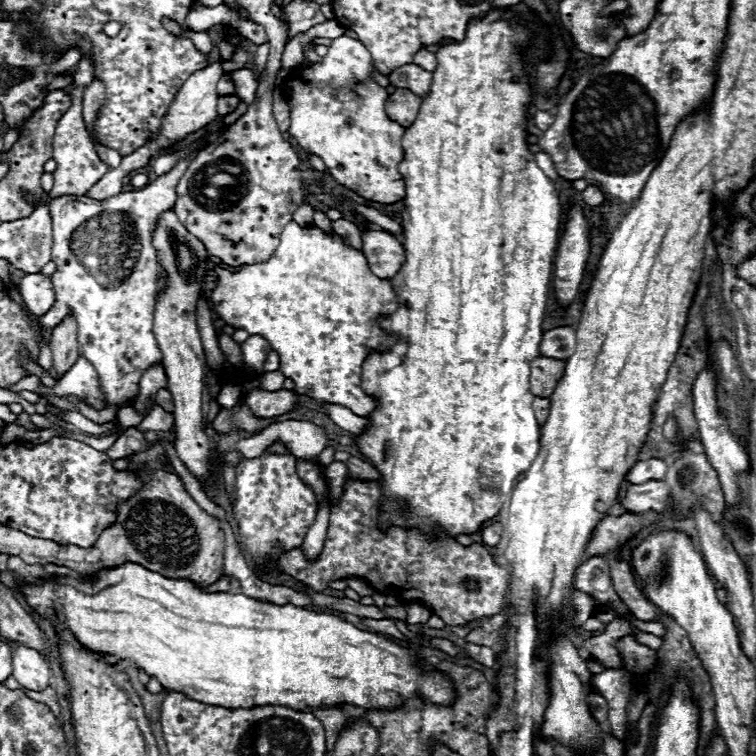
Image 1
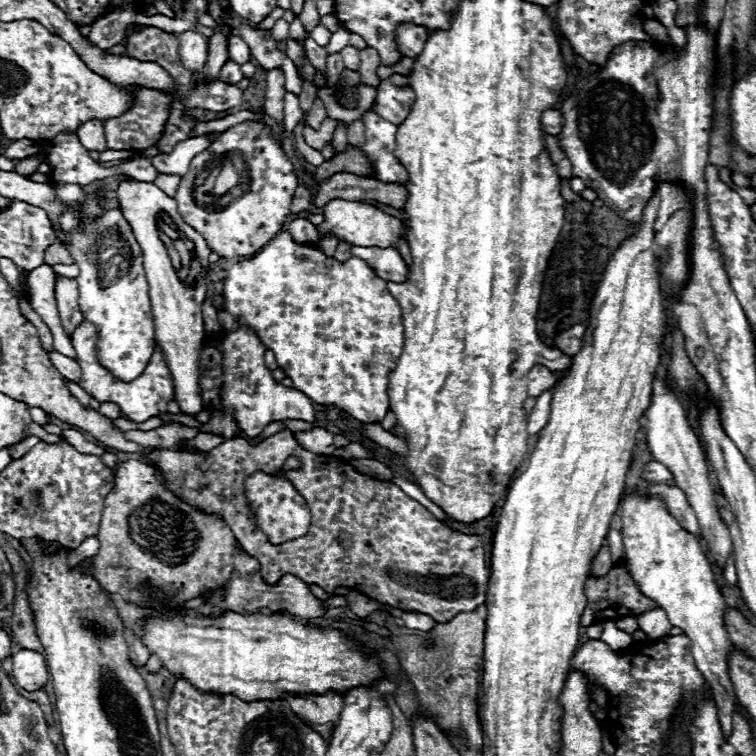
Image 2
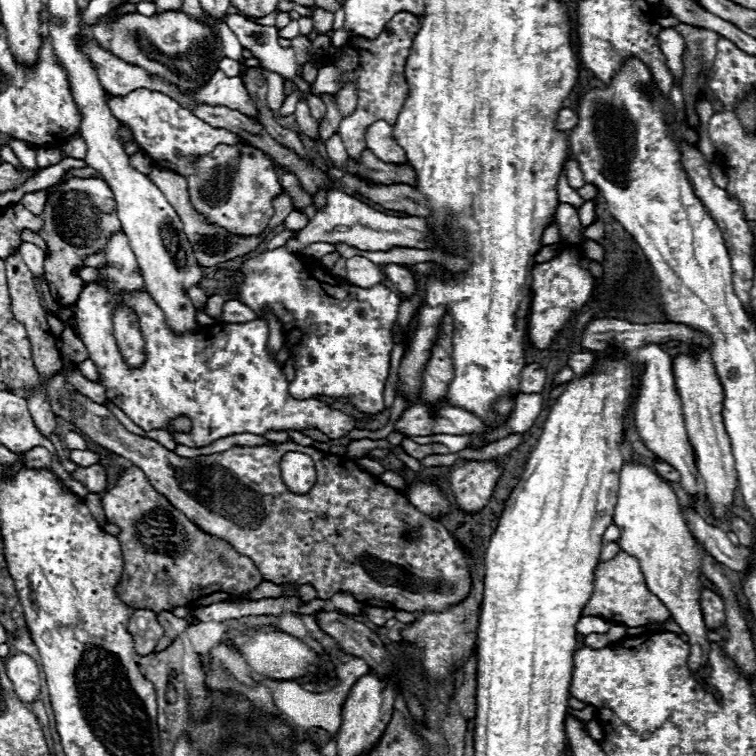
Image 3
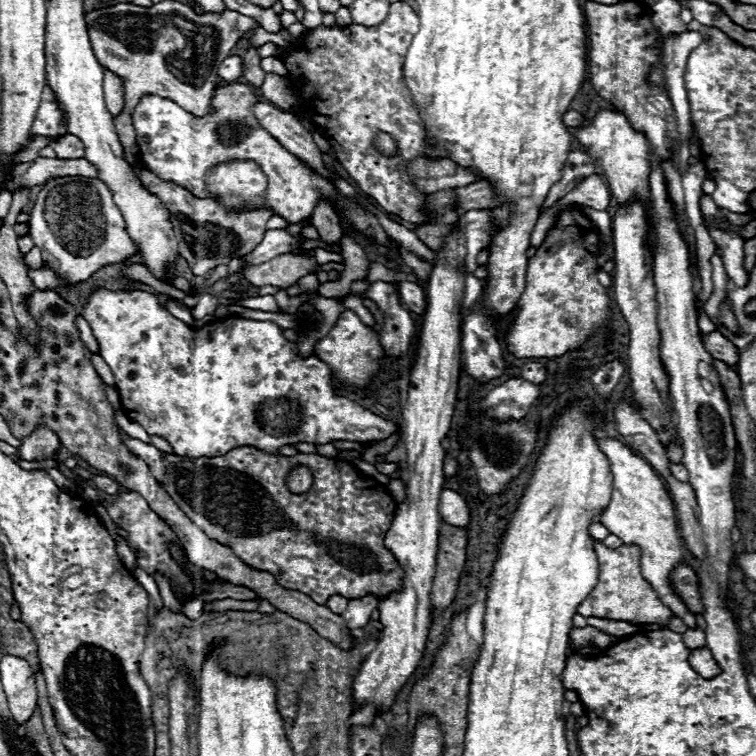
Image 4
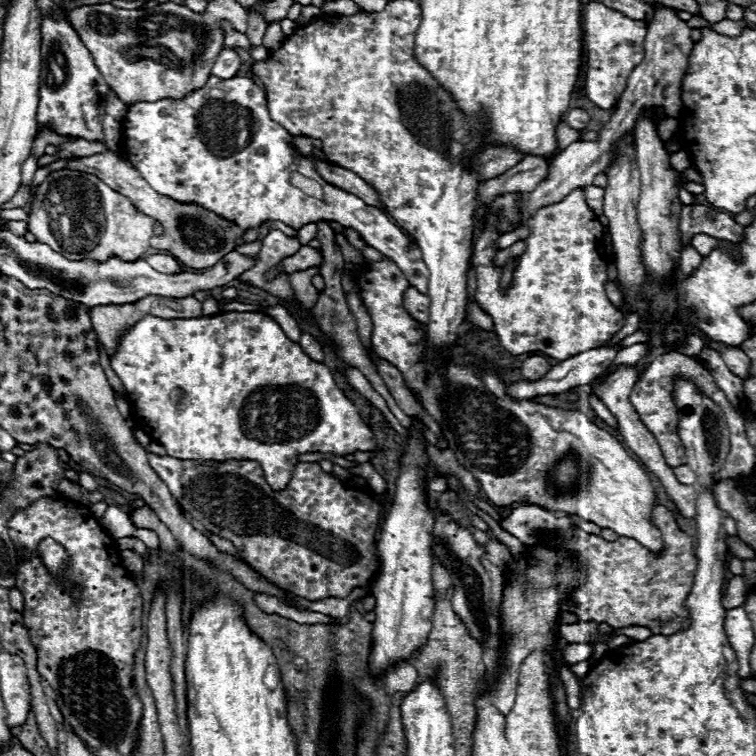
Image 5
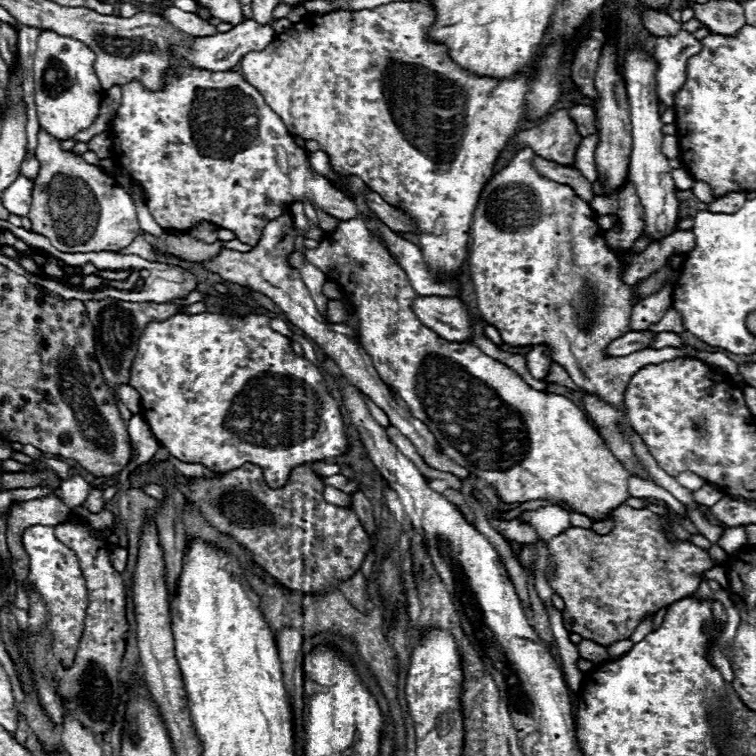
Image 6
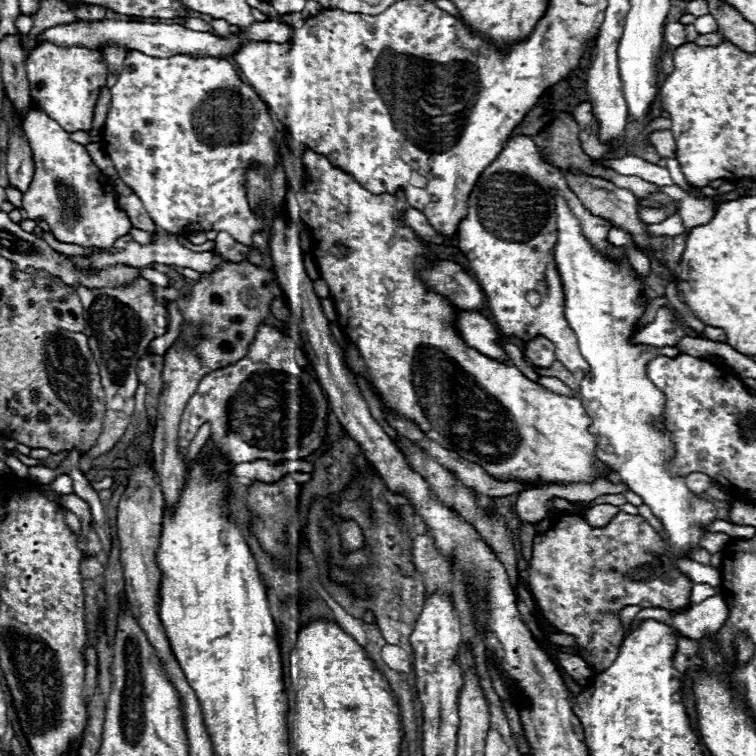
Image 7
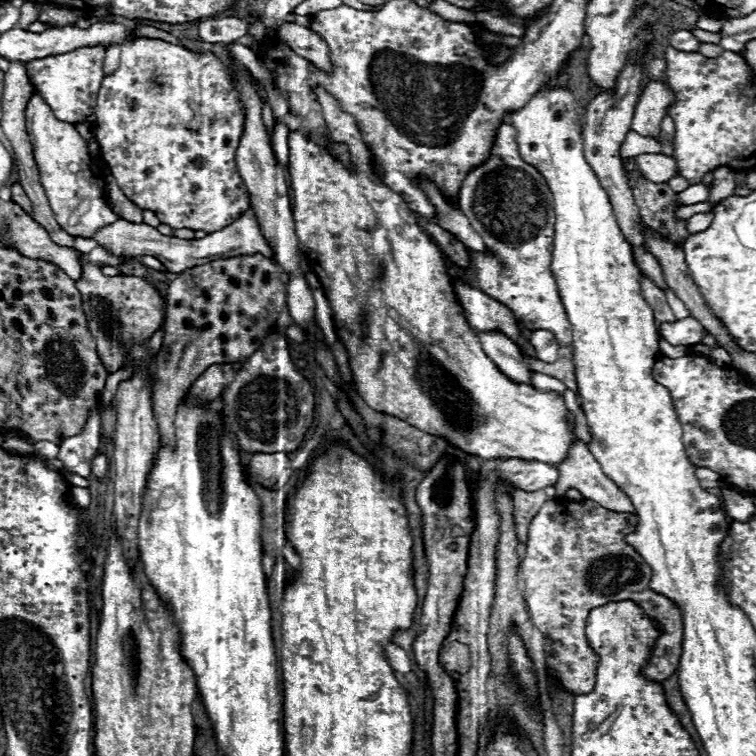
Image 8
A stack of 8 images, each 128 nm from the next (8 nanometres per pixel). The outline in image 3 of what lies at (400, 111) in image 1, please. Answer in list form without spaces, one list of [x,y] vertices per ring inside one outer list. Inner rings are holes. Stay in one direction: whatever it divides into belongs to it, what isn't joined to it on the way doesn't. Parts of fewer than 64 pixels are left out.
[[[398,12],[392,16],[392,20],[384,26],[380,36],[376,40],[368,40],[362,36],[350,36],[348,44],[340,46],[332,56],[324,60],[324,64],[330,64],[334,68],[342,70],[340,88],[346,88],[356,80],[356,92],[358,92],[358,106],[356,110],[340,120],[338,134],[344,142],[344,148],[352,160],[360,160],[360,154],[366,150],[364,134],[370,124],[376,120],[384,120],[388,124],[396,124],[396,118],[402,110],[402,102],[406,98],[406,80],[404,80],[404,62],[408,58],[412,40],[416,32],[420,30],[420,20],[410,12]]]

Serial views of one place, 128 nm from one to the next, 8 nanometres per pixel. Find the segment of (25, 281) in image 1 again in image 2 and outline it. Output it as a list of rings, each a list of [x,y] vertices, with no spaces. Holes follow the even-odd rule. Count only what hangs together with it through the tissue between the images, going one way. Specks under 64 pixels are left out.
[[[42,264],[40,268],[26,272],[26,284],[30,288],[32,308],[40,314],[40,318],[50,328],[50,332],[54,336],[54,350],[76,360],[76,352],[72,348],[72,342],[66,336],[60,316],[58,316],[56,298],[54,298],[54,278],[56,278],[56,274],[48,264]]]

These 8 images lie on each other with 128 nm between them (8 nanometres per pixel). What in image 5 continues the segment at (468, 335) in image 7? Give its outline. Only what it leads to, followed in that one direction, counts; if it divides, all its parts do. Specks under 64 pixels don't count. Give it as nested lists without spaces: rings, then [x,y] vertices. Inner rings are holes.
[[[408,288],[404,292],[404,308],[408,310],[408,314],[416,320],[420,320],[422,324],[428,324],[428,308],[430,308],[430,300],[426,294],[420,294],[416,288]]]

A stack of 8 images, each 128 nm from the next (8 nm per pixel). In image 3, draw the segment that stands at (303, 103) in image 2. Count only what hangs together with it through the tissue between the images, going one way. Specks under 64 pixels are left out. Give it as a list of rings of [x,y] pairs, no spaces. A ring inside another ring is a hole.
[[[364,152],[360,164],[356,164],[354,160],[348,160],[346,170],[347,173],[364,174],[368,178],[372,178],[378,184],[410,184],[410,186],[418,186],[416,180],[416,172],[414,168],[404,162],[404,164],[384,164],[382,160],[378,160],[376,156],[372,156],[372,152]]]

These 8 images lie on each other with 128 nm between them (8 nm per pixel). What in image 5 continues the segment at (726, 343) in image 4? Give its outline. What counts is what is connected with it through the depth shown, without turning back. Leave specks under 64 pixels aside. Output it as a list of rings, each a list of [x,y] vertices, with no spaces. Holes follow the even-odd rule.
[[[726,346],[726,350],[722,352],[722,358],[724,358],[726,366],[728,366],[736,376],[740,376],[742,380],[746,380],[746,378],[750,376],[750,360],[748,360],[748,356],[746,356],[740,348]]]

